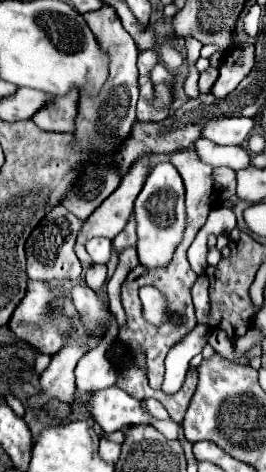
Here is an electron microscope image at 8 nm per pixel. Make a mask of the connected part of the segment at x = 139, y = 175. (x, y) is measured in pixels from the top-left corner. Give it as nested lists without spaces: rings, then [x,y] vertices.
[[[142,155],[138,161],[134,161],[134,165],[122,177],[118,189],[84,221],[76,239],[78,243],[86,243],[92,237],[114,239],[124,229],[128,217],[132,215],[134,201],[150,173],[150,159],[152,155]]]

